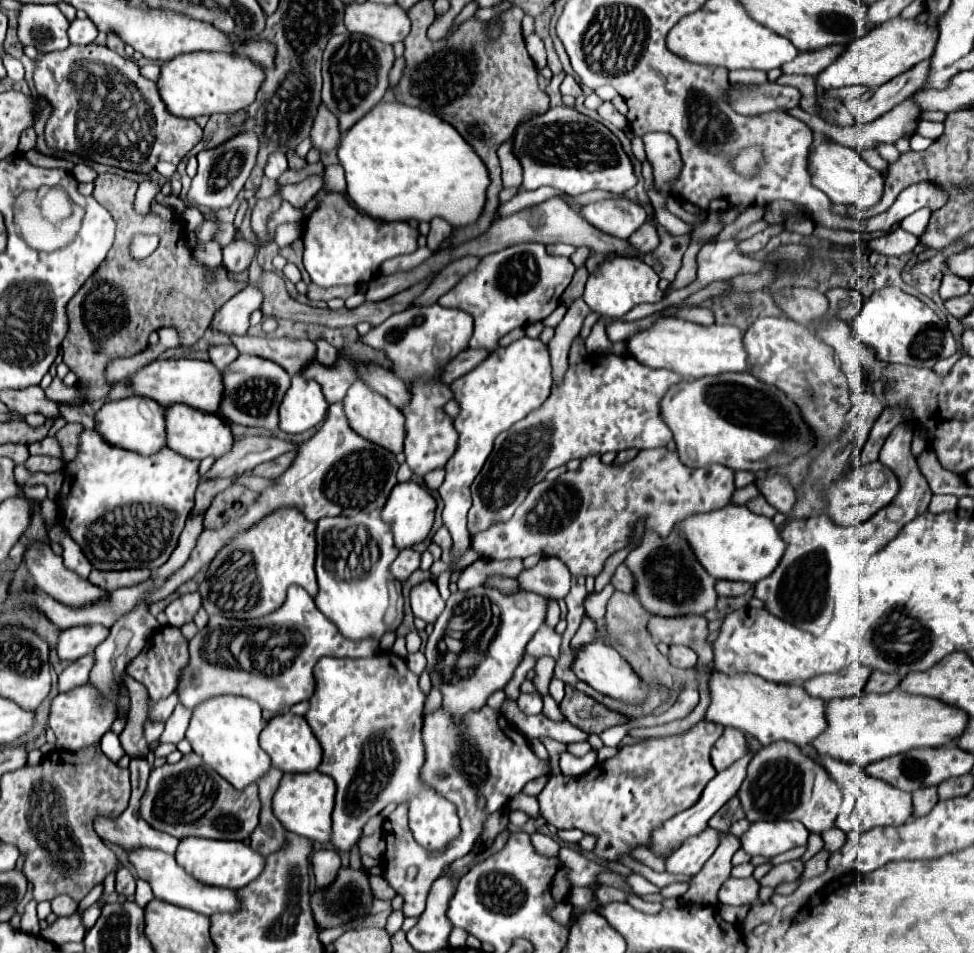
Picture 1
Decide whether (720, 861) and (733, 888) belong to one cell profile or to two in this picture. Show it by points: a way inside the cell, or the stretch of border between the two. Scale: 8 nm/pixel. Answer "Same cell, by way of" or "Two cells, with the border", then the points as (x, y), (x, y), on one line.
Two cells, with the border (719, 904), (718, 893), (720, 887), (722, 887), (722, 885), (731, 877)

